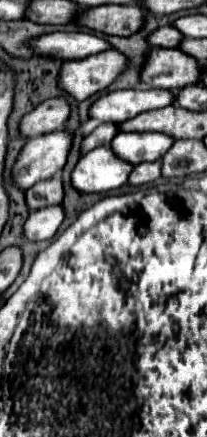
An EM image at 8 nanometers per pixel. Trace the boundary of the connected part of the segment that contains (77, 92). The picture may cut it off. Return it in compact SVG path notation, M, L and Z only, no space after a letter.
M117 50L99 52L83 60L63 62L57 74L57 86L75 100L85 100L99 90L105 90L125 68L127 58Z

